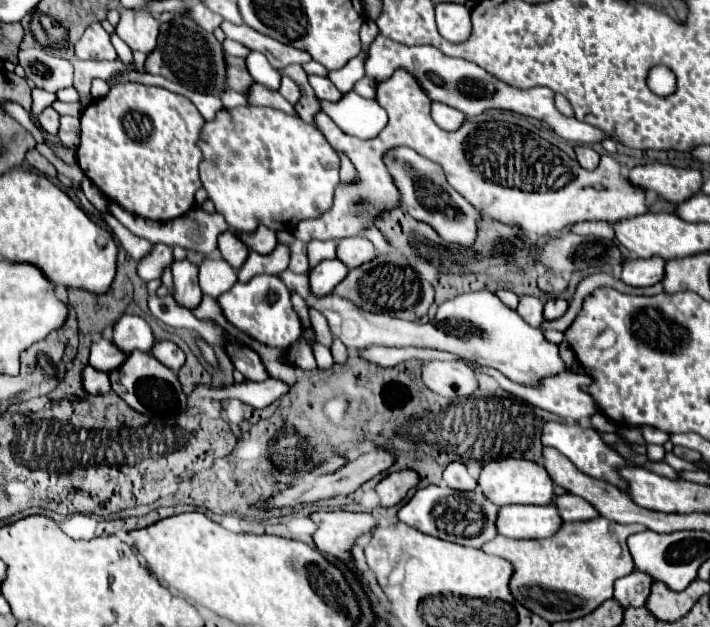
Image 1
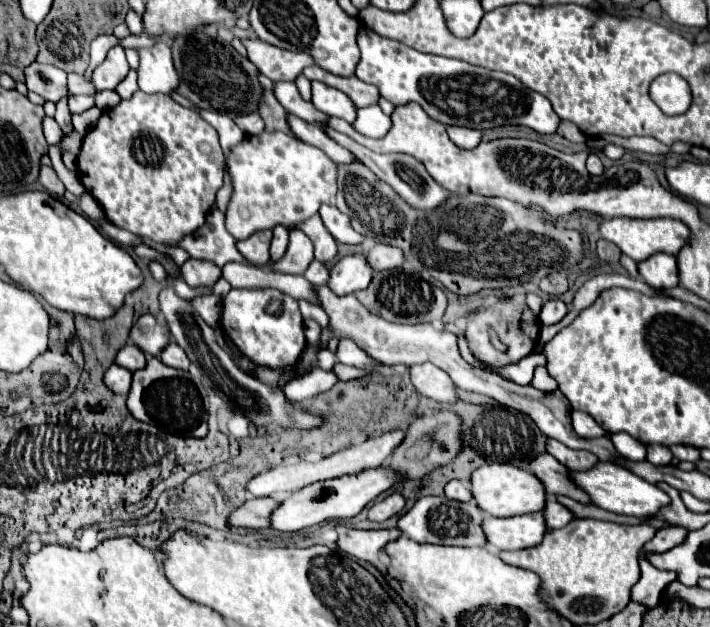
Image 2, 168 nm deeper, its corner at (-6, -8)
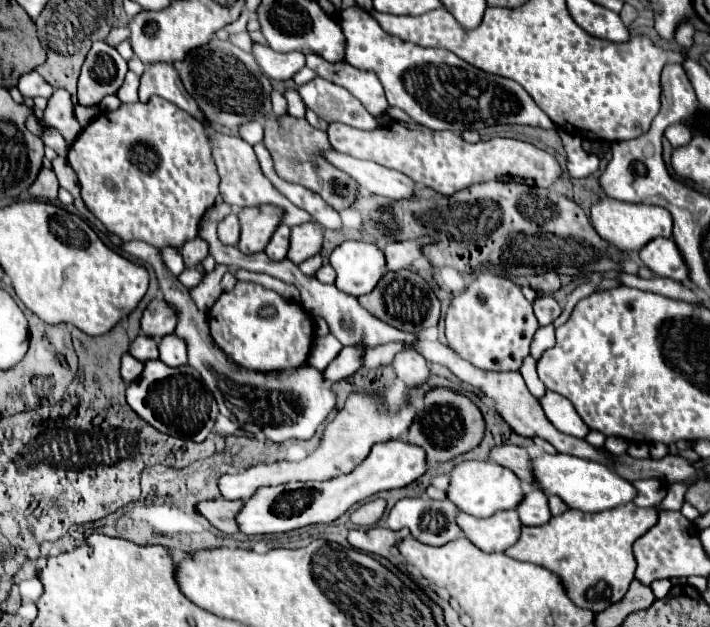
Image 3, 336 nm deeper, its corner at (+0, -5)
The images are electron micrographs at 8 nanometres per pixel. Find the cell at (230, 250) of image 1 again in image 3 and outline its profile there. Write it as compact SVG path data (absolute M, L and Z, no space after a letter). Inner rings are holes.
M276 205L242 207L238 211L238 219L240 219L238 249L242 249L242 253L264 251L274 231L282 223L282 217L284 217L284 211Z

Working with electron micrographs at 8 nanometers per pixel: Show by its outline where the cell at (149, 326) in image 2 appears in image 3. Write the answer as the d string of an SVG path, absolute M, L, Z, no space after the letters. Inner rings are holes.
M152 299L142 315L142 333L154 339L162 339L168 333L174 333L178 323L176 309L164 299Z

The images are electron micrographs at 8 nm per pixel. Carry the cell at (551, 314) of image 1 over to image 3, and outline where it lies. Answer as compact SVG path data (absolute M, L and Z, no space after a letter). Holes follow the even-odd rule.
M540 295L534 301L534 315L540 325L550 325L558 315L560 315L560 305L552 295Z

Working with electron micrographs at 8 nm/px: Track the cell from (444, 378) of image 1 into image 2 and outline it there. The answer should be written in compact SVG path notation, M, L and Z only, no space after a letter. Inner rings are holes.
M424 362L410 368L412 384L422 394L436 402L458 402L458 388L452 378L438 366Z

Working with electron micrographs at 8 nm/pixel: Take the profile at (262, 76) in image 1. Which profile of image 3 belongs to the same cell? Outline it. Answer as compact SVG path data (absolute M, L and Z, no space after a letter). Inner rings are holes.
M288 89L288 91L284 93L284 97L288 99L288 113L290 113L292 117L296 117L296 119L304 117L304 103L302 103L302 97L298 95L298 91Z

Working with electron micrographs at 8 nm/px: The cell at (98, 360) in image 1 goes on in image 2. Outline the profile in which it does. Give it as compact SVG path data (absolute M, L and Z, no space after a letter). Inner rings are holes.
M126 344L124 348L120 348L120 352L114 358L114 364L122 366L130 372L136 372L136 370L144 368L144 362L146 362L144 352L140 352L140 348L136 348L134 344Z

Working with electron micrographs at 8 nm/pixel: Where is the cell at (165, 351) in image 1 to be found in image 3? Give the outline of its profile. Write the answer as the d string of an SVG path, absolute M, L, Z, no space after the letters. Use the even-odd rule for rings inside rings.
M166 335L160 341L160 359L170 367L186 365L186 341L178 335Z

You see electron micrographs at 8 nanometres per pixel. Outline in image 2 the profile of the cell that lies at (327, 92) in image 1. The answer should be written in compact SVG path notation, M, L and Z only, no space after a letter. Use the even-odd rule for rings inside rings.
M312 82L312 104L326 116L338 116L346 122L352 122L356 118L356 108L352 100L344 92L322 82Z

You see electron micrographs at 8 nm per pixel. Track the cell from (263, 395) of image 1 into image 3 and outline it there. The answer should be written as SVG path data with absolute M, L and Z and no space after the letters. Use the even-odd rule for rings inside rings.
M354 345L354 347L344 347L340 351L340 355L328 365L328 369L324 371L324 377L328 381L342 381L346 377L350 377L352 373L356 373L362 367L364 361L364 353L366 353L366 345Z

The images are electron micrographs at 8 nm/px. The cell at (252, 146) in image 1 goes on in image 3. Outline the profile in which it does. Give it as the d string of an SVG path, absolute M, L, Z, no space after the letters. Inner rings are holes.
M236 209L234 213L230 213L220 225L218 225L218 239L224 245L238 245L238 217L236 217Z

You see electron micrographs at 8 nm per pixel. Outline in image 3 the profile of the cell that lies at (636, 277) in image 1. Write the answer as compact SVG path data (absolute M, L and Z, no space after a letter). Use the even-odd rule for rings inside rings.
M656 237L656 239L648 241L640 249L640 259L658 277L670 277L674 281L688 279L688 265L672 237L670 239Z

